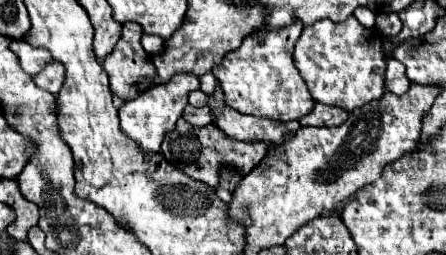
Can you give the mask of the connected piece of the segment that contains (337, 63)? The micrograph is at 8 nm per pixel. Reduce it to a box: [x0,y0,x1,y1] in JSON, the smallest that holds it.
[294,16,386,112]

